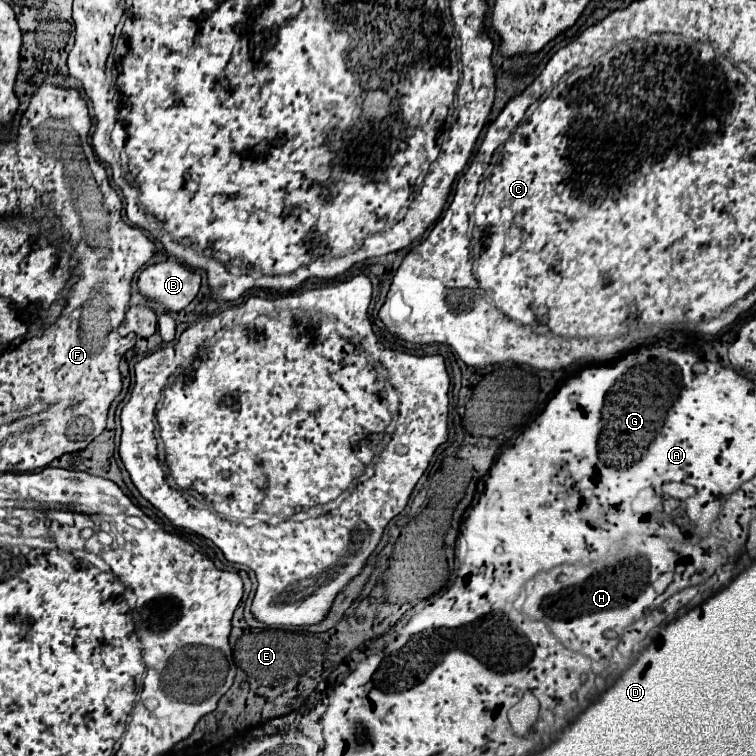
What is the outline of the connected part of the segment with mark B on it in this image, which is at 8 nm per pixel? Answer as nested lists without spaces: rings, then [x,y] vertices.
[[[174,258],[148,266],[140,278],[138,288],[148,302],[158,302],[172,312],[184,310],[200,290],[200,274],[188,270]]]

